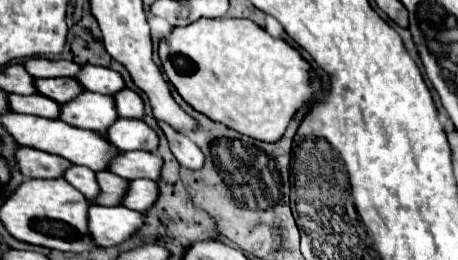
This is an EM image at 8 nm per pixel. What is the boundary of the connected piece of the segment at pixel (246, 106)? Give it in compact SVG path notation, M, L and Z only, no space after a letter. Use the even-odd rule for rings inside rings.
M214 18L198 20L184 28L174 28L158 42L158 56L170 84L196 112L262 142L276 142L288 128L294 112L320 90L320 80L314 76L314 70L308 62L304 62L300 52L284 40L272 38L252 20Z

